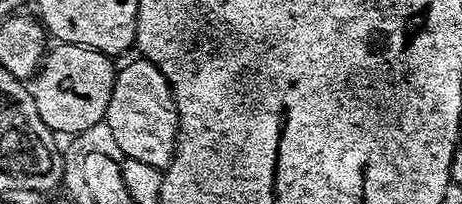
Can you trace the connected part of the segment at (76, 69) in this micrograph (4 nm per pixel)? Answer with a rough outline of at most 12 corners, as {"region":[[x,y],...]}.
{"region":[[57,43],[31,80],[35,109],[75,137],[104,120],[117,71]]}

